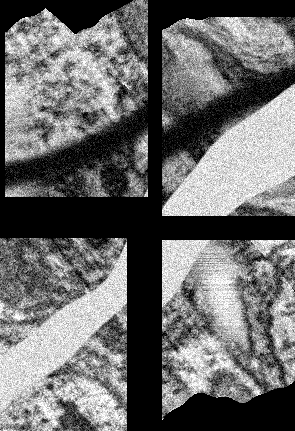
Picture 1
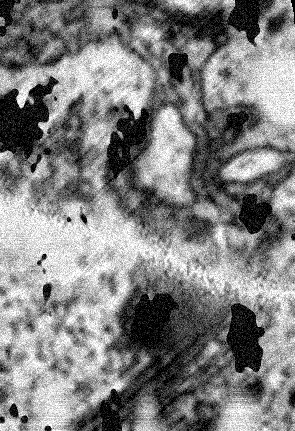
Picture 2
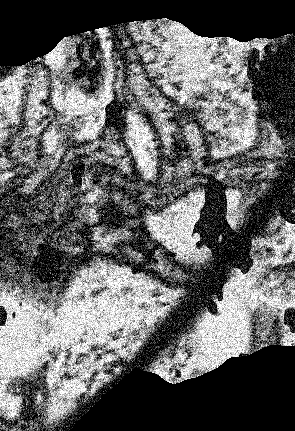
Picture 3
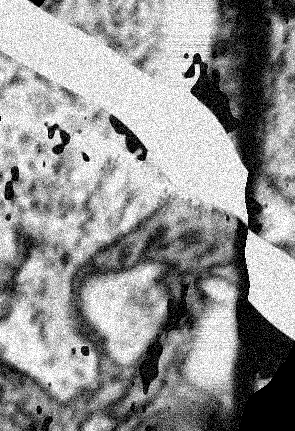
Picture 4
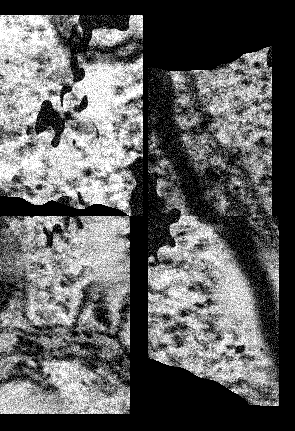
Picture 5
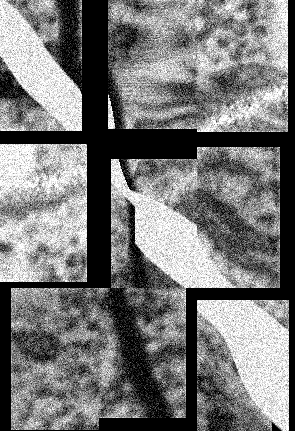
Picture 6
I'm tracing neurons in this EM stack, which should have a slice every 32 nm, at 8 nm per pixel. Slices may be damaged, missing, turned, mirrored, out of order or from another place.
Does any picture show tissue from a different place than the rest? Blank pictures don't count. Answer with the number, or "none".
6

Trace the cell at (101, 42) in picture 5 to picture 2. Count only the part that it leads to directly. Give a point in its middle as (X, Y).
(165, 166)

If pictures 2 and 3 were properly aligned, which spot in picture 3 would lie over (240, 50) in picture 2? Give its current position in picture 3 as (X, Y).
(247, 94)

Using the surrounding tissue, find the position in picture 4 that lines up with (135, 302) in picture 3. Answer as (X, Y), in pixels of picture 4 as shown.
(110, 213)

